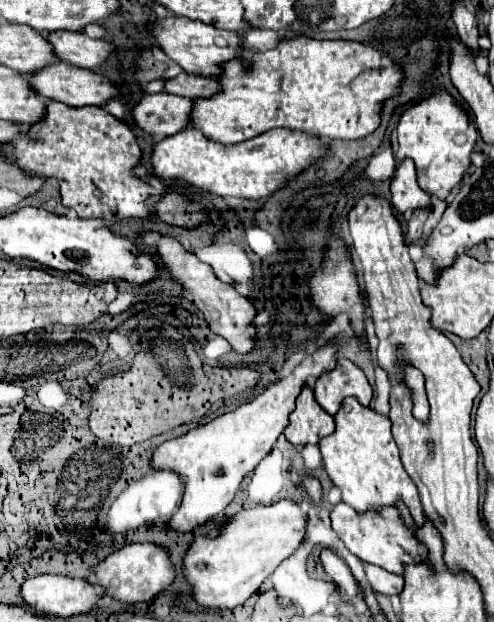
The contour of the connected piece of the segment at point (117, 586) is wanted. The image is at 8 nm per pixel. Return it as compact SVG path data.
M131 543L121 547L119 551L113 551L103 563L99 563L95 569L91 569L93 575L99 579L97 583L103 583L107 587L107 595L121 601L121 603L139 603L139 601L151 601L161 591L165 591L177 577L169 553L165 547L155 543Z

